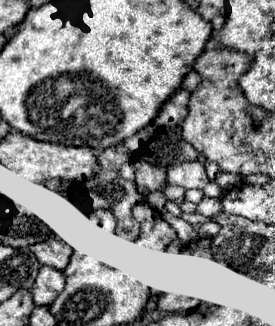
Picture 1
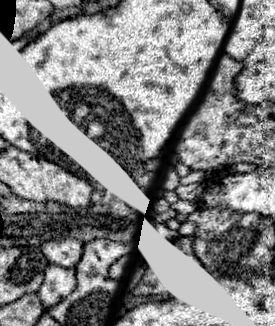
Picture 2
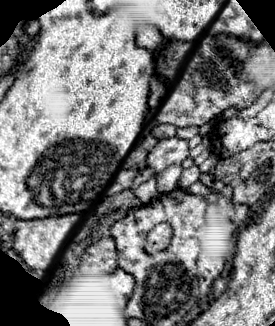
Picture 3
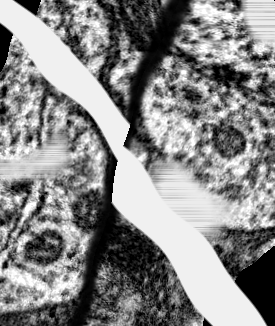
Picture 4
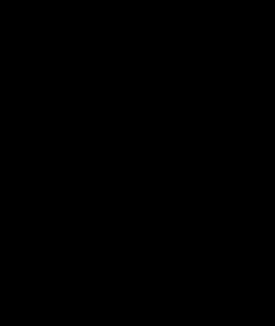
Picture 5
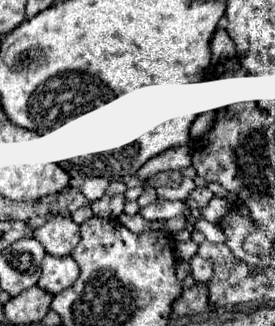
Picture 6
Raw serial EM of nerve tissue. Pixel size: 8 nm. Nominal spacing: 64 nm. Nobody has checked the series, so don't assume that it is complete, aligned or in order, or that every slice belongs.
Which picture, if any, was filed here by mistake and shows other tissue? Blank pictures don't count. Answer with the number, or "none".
4

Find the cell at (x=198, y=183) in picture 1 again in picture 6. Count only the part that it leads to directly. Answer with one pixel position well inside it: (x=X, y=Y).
(x=172, y=185)

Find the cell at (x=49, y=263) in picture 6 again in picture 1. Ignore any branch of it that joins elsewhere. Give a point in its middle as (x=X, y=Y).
(x=50, y=284)

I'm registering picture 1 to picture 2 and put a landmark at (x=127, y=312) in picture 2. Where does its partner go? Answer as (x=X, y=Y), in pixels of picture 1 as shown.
(x=151, y=324)

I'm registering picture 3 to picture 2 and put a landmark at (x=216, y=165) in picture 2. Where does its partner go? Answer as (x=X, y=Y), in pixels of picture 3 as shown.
(x=210, y=120)

